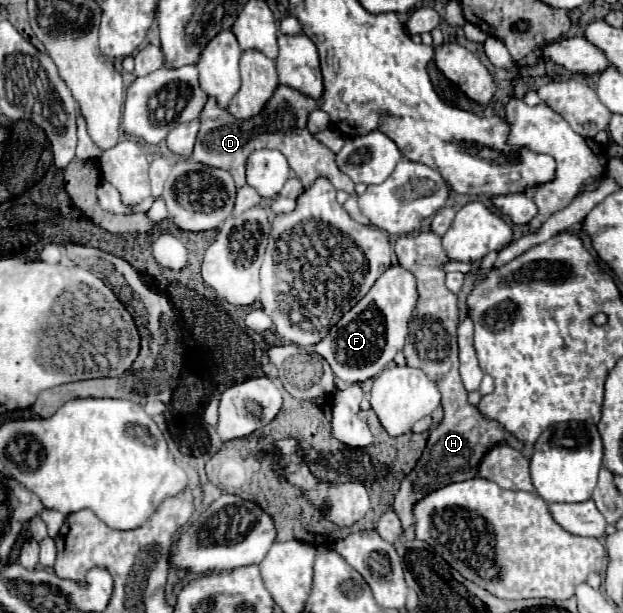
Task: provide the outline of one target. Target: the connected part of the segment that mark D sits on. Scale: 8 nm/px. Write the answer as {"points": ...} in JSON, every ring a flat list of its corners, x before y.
{"points":[[279,85,259,115,241,121,241,119,235,119,227,109,221,109,217,99,209,97,205,109,201,111,201,131,199,131,195,151,191,157,209,167,219,167,219,169,231,171,235,185,241,189,247,185,245,163,247,163,249,155,257,149,277,149,287,157,289,167,301,179,303,189,309,189,315,183,315,179,327,177,335,189,341,189,341,191,353,195,355,183,349,181,349,177,345,177,337,169,337,165,333,165,335,153,325,149,321,143,317,143,315,137,305,129,307,115,317,107,319,107,319,101,315,97,309,97,293,87]]}

